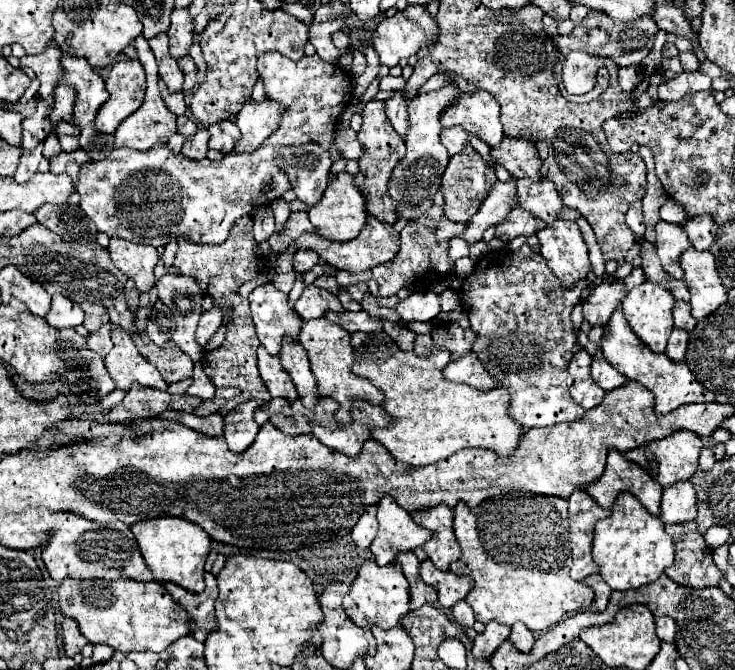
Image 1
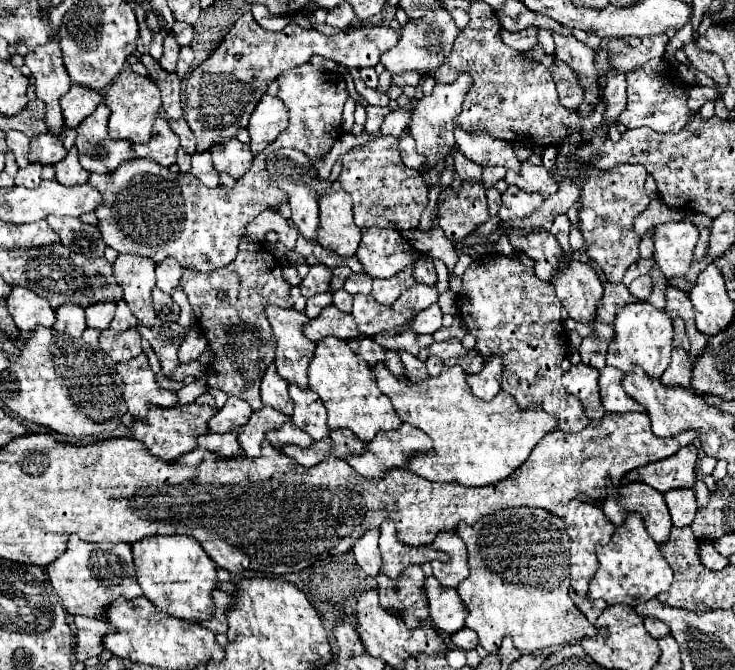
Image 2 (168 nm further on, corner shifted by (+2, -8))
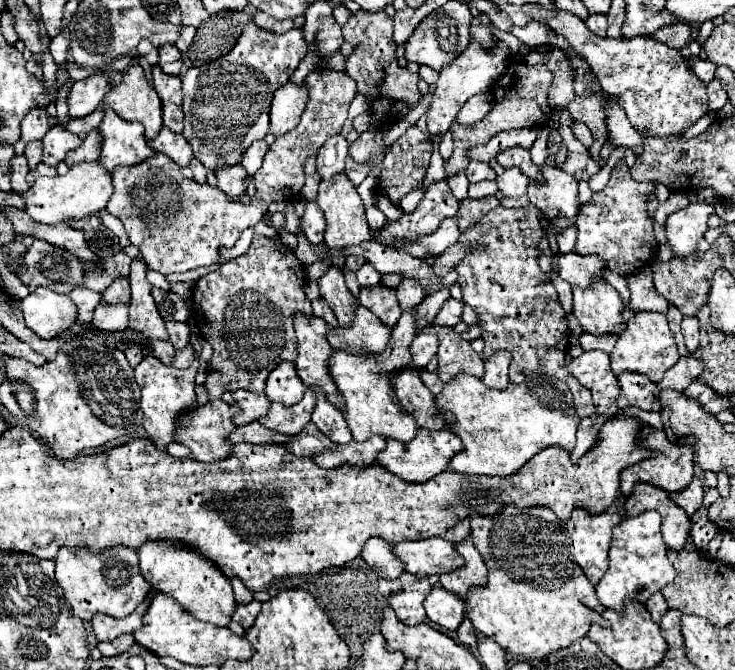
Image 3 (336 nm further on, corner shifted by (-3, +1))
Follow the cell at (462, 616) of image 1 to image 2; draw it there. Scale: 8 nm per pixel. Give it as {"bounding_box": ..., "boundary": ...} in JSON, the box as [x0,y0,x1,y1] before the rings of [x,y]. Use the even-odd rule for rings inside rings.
{"bounding_box":[452,627,478,651],"boundary":[[[464,627],[464,629],[460,629],[460,631],[456,631],[456,633],[452,635],[452,643],[454,643],[458,649],[470,651],[470,649],[474,649],[474,647],[478,645],[478,637],[476,637],[476,633],[474,633],[472,629]]]}

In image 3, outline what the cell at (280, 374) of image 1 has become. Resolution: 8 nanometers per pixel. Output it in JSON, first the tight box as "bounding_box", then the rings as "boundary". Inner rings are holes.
{"bounding_box":[265,362,305,406],"boundary":[[[281,362],[265,382],[265,396],[271,402],[279,402],[285,406],[297,404],[305,394],[305,384],[299,380],[293,362]]]}

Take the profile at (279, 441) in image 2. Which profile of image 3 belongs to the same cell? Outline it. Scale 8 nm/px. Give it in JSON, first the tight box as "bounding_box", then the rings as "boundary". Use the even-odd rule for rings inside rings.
{"bounding_box":[283,422,335,456],"boundary":[[[313,422],[307,424],[307,428],[299,432],[299,436],[291,436],[291,440],[283,446],[295,456],[315,456],[325,448],[335,448],[335,444],[327,440],[327,436],[323,436],[323,432],[319,432]]]}

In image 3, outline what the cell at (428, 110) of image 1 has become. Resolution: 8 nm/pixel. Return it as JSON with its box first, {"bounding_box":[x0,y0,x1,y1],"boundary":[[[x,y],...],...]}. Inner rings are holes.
{"bounding_box":[427,42,511,136],"boundary":[[[499,42],[497,48],[493,48],[493,50],[485,50],[479,44],[469,44],[465,48],[463,56],[459,56],[459,60],[455,60],[455,64],[451,64],[451,68],[443,68],[443,72],[439,72],[439,80],[437,80],[435,92],[433,92],[433,102],[427,112],[427,132],[431,136],[445,134],[449,130],[449,124],[457,118],[461,106],[471,96],[489,92],[491,86],[505,72],[509,60],[511,60],[511,52],[509,52],[507,44],[503,44],[503,42]]]}

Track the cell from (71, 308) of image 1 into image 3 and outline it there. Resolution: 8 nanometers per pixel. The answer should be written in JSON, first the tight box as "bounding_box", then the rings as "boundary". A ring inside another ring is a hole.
{"bounding_box":[69,288,101,326],"boundary":[[[73,288],[73,292],[69,294],[69,298],[77,306],[77,320],[75,322],[81,324],[81,326],[89,326],[95,306],[101,302],[101,294],[91,292],[87,288]]]}

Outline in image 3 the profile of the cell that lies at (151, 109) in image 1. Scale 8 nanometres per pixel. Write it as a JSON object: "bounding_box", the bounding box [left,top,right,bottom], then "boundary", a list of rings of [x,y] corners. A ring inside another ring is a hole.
{"bounding_box":[149,126,193,166],"boundary":[[[167,126],[161,128],[159,136],[155,140],[149,140],[149,146],[157,152],[163,152],[167,154],[175,164],[179,166],[187,166],[193,152],[191,152],[191,146],[187,144],[187,140],[177,134],[177,132],[171,132]]]}

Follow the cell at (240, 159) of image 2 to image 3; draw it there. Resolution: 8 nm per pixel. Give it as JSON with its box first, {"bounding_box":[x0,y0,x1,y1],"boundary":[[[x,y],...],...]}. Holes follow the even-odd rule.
{"bounding_box":[239,140,269,176],"boundary":[[[259,140],[259,142],[251,144],[251,146],[247,148],[247,152],[243,152],[243,160],[241,160],[239,164],[247,170],[249,176],[253,176],[253,174],[259,170],[261,160],[263,160],[263,156],[265,156],[267,150],[269,150],[269,144],[265,144],[263,140]]]}

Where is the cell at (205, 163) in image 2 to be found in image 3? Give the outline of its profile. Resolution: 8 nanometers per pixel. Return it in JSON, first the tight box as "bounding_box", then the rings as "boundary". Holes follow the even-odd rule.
{"bounding_box":[215,164,247,196],"boundary":[[[233,164],[231,168],[219,168],[219,172],[215,172],[219,188],[227,194],[227,196],[241,196],[245,192],[245,180],[247,180],[247,172],[243,168],[239,168],[239,164]]]}

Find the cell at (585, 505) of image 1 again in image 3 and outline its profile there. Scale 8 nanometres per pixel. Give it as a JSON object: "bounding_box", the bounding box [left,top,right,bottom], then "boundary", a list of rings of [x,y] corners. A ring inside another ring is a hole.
{"bounding_box":[567,508,623,585],"boundary":[[[575,508],[567,522],[567,540],[571,540],[571,558],[581,566],[593,585],[598,584],[607,570],[607,552],[613,526],[623,520],[619,514],[589,514]]]}

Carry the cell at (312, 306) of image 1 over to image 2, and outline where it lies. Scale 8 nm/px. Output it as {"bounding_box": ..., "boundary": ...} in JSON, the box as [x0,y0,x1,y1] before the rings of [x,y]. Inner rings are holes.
{"bounding_box":[304,305,362,343],"boundary":[[[328,305],[320,313],[320,317],[316,317],[314,321],[304,325],[304,335],[310,341],[318,343],[318,341],[326,339],[328,335],[348,341],[348,339],[358,339],[362,333],[358,331],[358,327],[354,323],[354,317],[350,313],[342,313],[334,305]]]}

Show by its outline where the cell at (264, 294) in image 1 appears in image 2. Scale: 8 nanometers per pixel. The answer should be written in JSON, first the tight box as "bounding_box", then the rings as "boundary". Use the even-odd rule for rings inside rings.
{"bounding_box":[266,305,316,389],"boundary":[[[276,305],[266,307],[272,333],[276,337],[276,369],[288,383],[308,389],[308,365],[314,357],[316,345],[302,333],[302,327],[310,321],[306,313],[296,309],[282,309]]]}

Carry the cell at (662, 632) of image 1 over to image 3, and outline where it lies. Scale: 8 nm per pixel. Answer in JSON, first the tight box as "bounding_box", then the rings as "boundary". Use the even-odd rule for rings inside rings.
{"bounding_box":[645,592,669,622],"boundary":[[[657,592],[655,596],[651,596],[651,600],[647,600],[647,602],[645,602],[645,606],[647,606],[647,610],[649,610],[649,614],[651,614],[653,622],[659,622],[659,620],[663,618],[663,614],[669,610],[661,592]]]}

